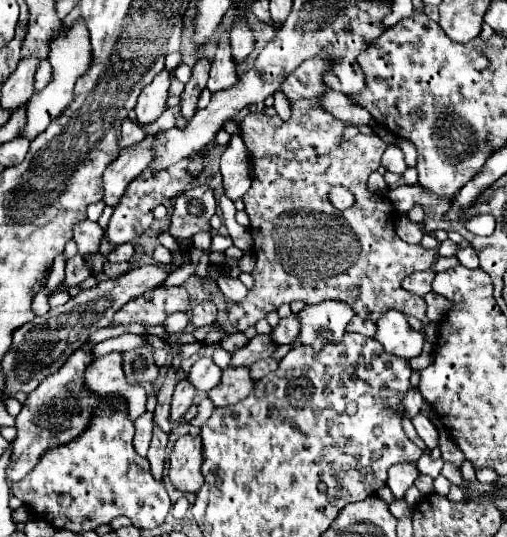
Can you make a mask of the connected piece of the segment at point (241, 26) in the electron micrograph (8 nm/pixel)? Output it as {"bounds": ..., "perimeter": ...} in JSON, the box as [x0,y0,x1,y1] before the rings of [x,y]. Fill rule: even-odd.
{"bounds":[230,19,254,63],"perimeter":[[[238,19],[232,33],[230,33],[230,45],[232,45],[232,55],[234,55],[234,63],[244,61],[252,47],[254,47],[254,35],[248,27],[246,19]]]}

